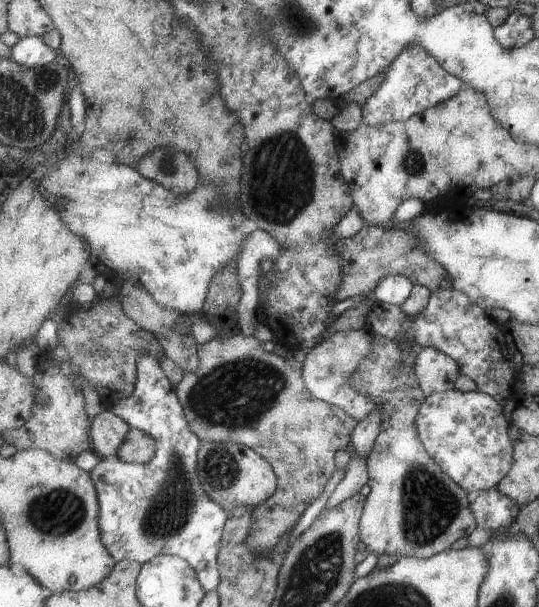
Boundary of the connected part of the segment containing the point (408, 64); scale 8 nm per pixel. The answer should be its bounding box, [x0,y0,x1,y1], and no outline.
[362,44,463,127]

